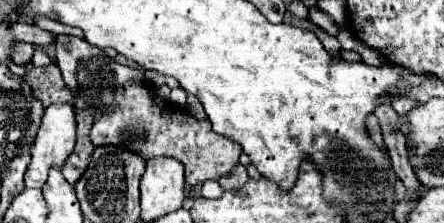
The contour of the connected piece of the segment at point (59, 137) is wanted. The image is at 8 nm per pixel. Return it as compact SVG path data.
M51 104L45 108L41 128L31 146L31 164L25 172L25 188L41 188L51 166L63 166L75 146L75 108L71 104Z

